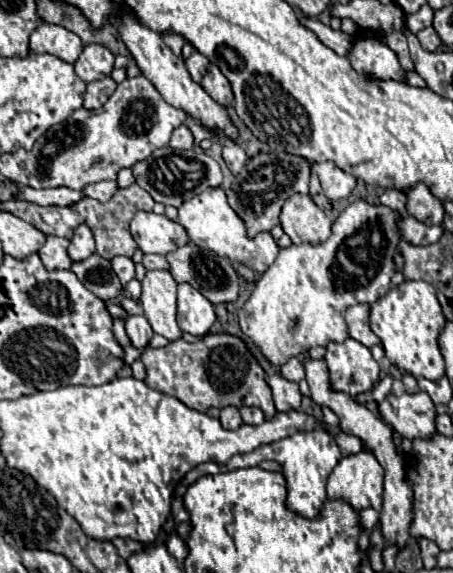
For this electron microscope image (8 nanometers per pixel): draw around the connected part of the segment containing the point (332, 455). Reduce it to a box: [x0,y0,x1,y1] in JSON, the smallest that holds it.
[221,423,343,517]

